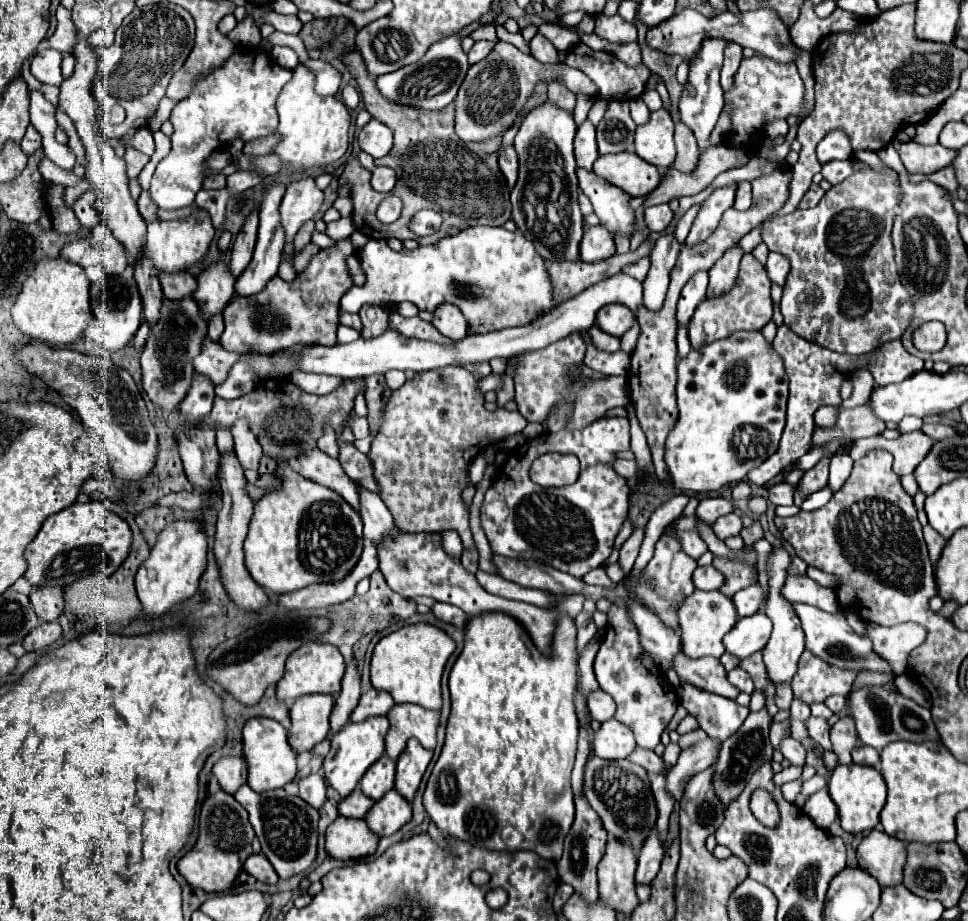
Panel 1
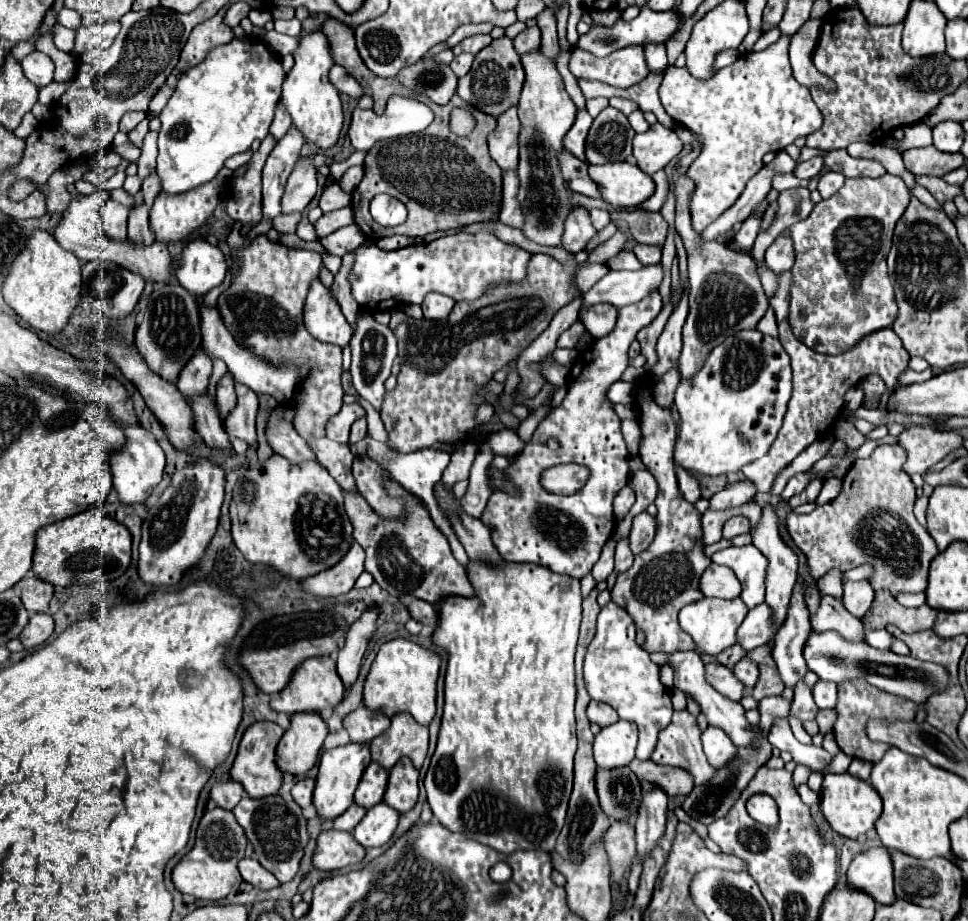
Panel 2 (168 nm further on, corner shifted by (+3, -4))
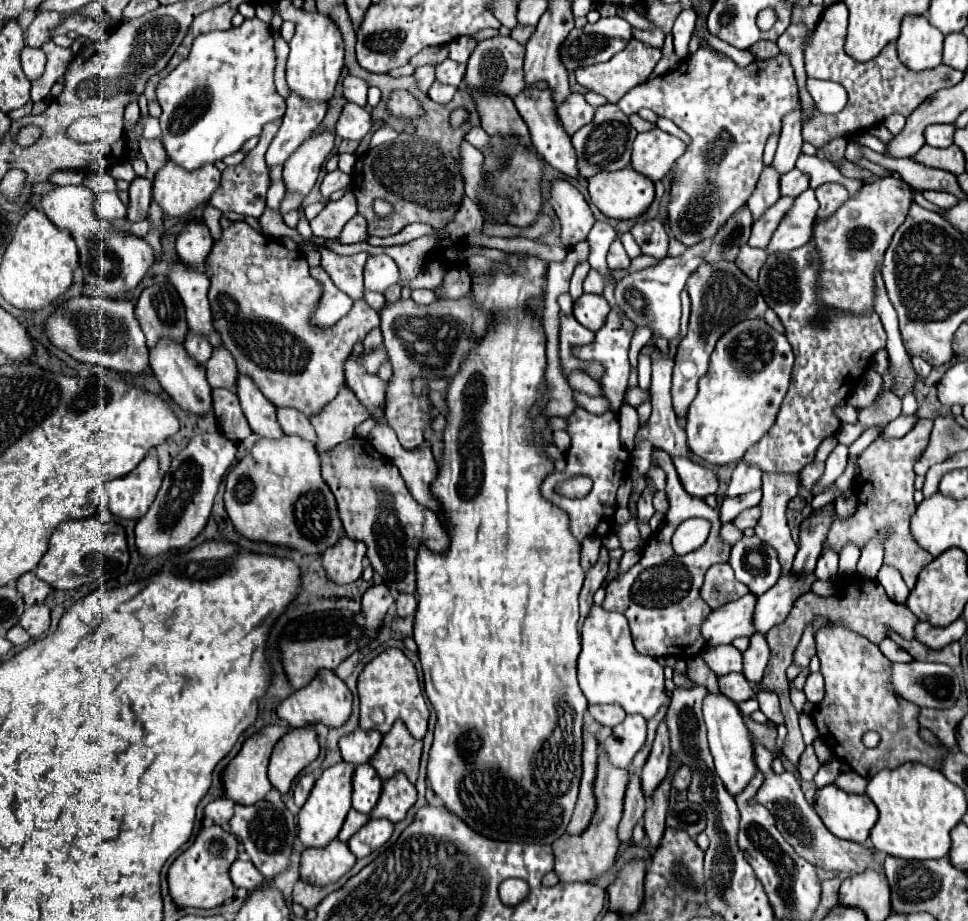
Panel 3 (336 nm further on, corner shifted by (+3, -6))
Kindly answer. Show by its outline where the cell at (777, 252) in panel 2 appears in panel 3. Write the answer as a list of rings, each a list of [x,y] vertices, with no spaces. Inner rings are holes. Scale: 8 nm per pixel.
[[[813,189],[803,191],[793,201],[793,207],[787,211],[785,219],[781,219],[767,251],[783,253],[783,251],[791,251],[793,247],[805,245],[811,239],[811,229],[815,223],[817,209],[819,209],[819,203],[815,199],[815,191]]]

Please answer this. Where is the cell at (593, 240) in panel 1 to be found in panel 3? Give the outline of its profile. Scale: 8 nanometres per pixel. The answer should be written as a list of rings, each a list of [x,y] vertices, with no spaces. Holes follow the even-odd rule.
[[[555,179],[551,183],[549,203],[561,223],[561,241],[567,249],[573,249],[579,241],[585,241],[595,217],[585,197],[569,181]]]

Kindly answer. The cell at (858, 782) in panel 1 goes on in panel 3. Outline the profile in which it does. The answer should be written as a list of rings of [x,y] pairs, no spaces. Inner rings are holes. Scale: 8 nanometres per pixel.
[[[835,785],[817,789],[813,807],[835,837],[855,843],[869,839],[871,827],[879,817],[875,803],[867,795],[853,795]]]

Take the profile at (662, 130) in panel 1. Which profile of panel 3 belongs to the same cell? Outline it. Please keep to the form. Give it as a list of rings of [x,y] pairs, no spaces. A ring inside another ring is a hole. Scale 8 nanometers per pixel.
[[[661,129],[639,133],[633,141],[633,169],[651,181],[663,179],[671,165],[685,153],[685,143]]]

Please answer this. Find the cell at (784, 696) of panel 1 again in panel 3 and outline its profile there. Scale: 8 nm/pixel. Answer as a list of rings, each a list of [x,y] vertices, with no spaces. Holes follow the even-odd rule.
[[[855,575],[853,577],[837,577],[837,591],[835,595],[831,597],[819,597],[819,595],[813,595],[813,591],[801,595],[789,617],[785,619],[785,623],[779,623],[777,627],[773,627],[773,631],[767,631],[767,643],[769,643],[769,649],[771,649],[771,659],[769,659],[769,665],[765,669],[765,675],[763,675],[763,687],[767,691],[775,691],[781,699],[781,713],[785,715],[785,725],[789,729],[789,735],[785,737],[783,741],[783,755],[793,763],[793,767],[797,769],[797,761],[805,749],[805,743],[803,743],[802,733],[799,727],[799,713],[797,709],[793,707],[793,703],[790,700],[790,688],[789,681],[785,677],[785,671],[787,667],[793,663],[793,653],[799,645],[799,639],[805,631],[805,627],[815,619],[815,617],[823,617],[827,619],[829,623],[839,623],[839,625],[845,625],[845,629],[849,631],[855,631],[859,635],[863,635],[865,639],[873,641],[875,645],[879,645],[885,637],[889,637],[891,633],[897,633],[901,635],[903,639],[913,639],[913,629],[917,625],[917,617],[903,605],[891,601],[883,589],[883,585],[875,585],[879,581],[873,581],[873,579],[859,579]],[[841,587],[843,587],[843,597],[841,597]]]

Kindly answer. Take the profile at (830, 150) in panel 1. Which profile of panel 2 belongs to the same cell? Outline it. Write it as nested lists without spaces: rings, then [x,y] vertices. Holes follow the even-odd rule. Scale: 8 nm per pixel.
[[[815,155],[815,157],[811,157],[809,161],[799,163],[793,173],[795,173],[799,179],[811,179],[811,177],[815,177],[815,175],[823,169],[823,165],[825,165],[823,155]]]

